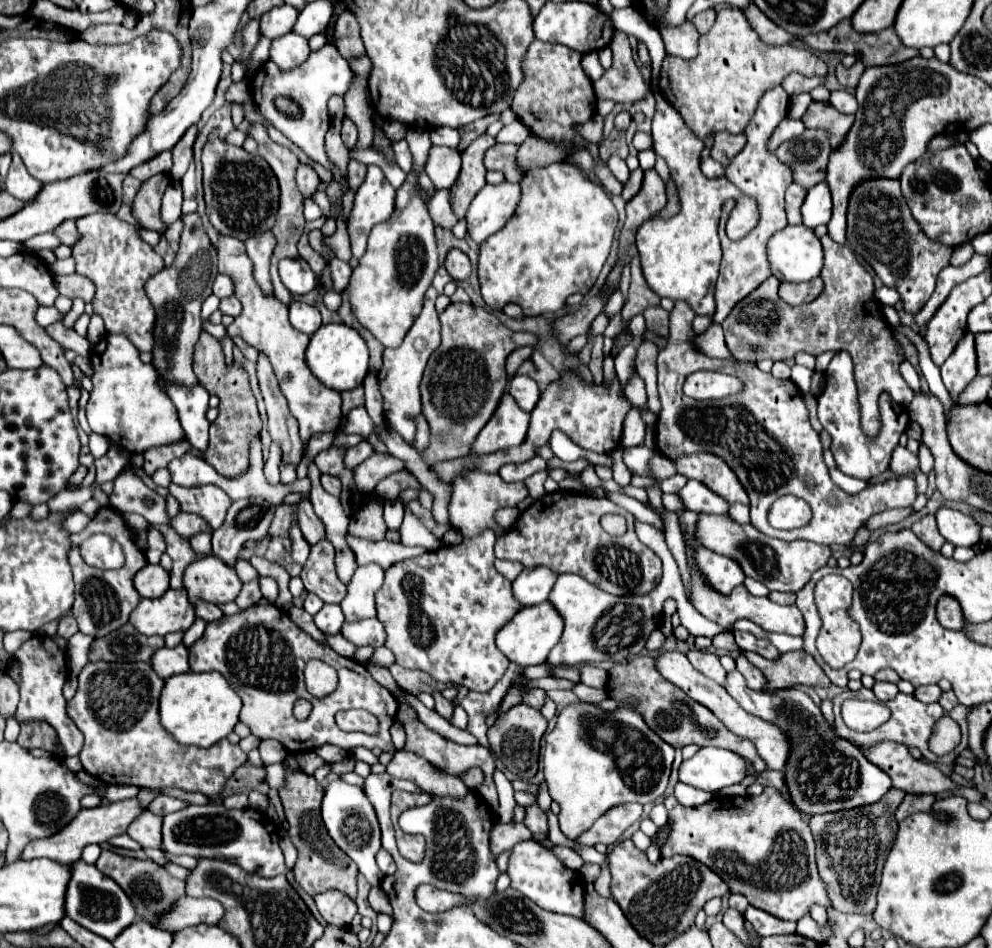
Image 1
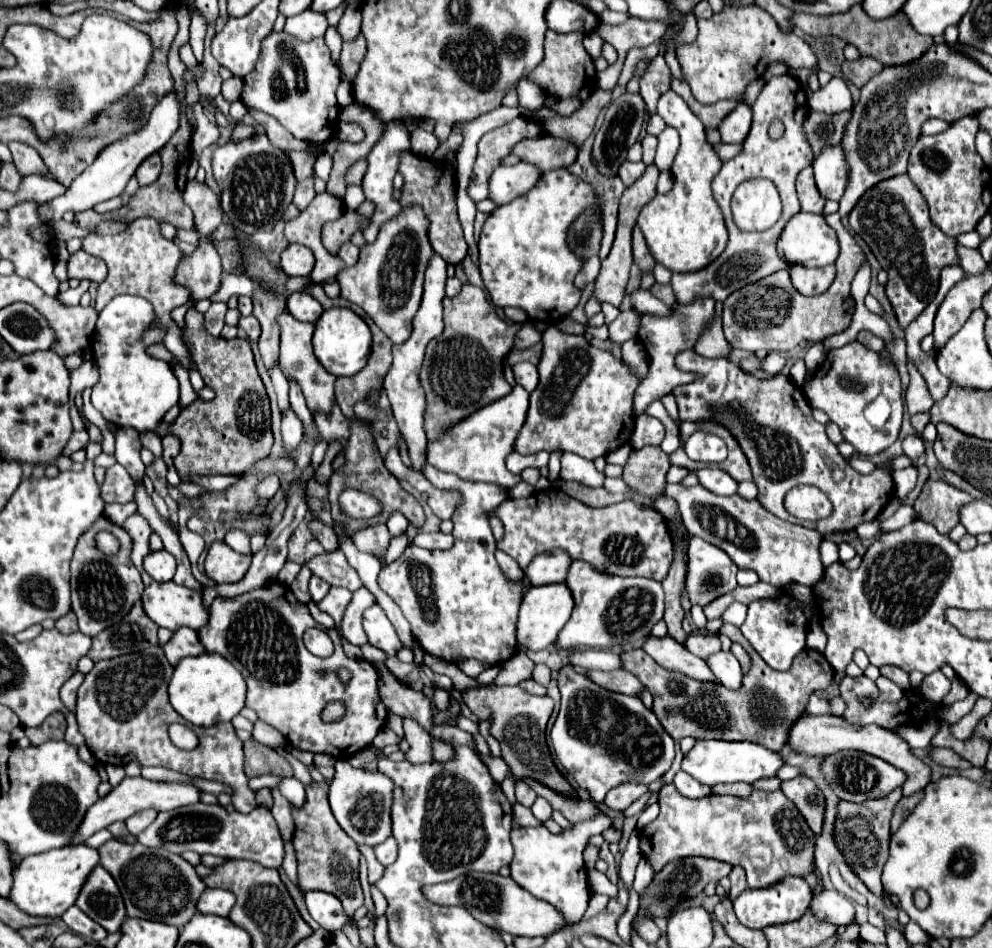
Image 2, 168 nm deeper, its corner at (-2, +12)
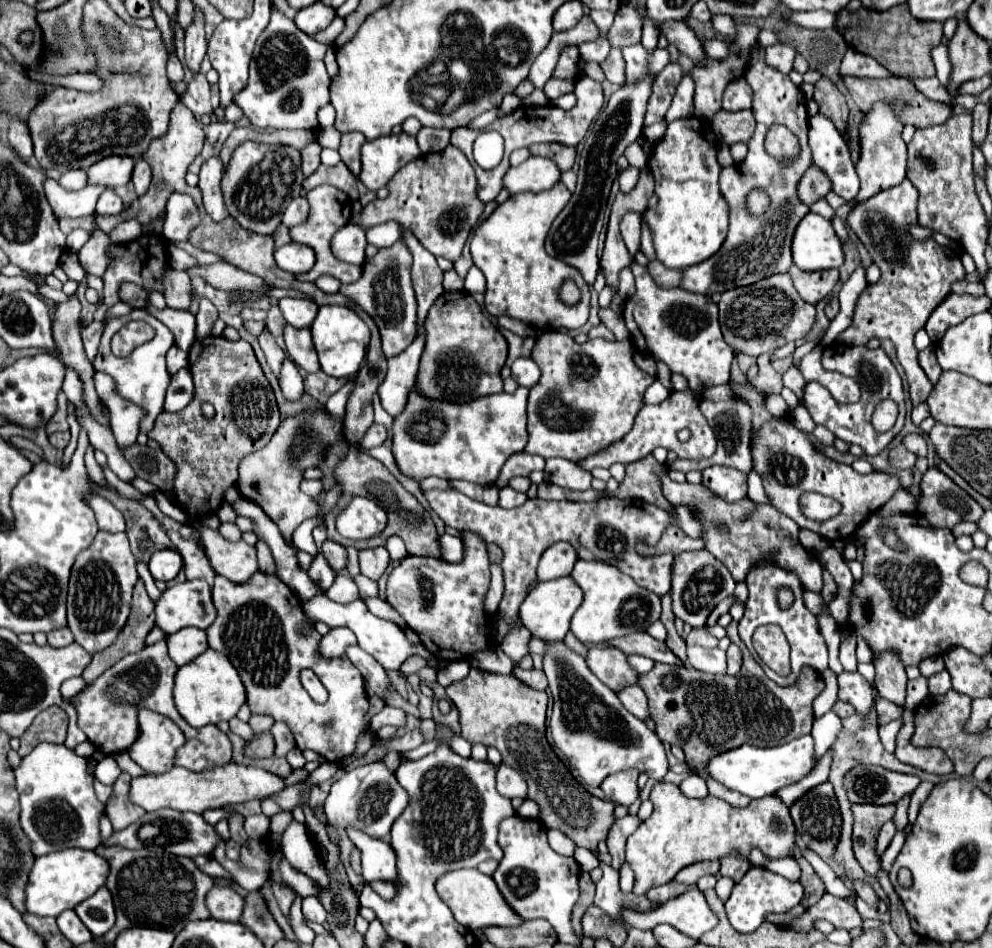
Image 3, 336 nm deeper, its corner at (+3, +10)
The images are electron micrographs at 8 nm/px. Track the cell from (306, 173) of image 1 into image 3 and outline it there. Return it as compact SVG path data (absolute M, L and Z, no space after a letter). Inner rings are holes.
M295 198L287 206L287 210L283 214L283 224L287 228L293 228L293 226L303 224L307 218L309 218L309 204L307 204L307 200L305 198Z

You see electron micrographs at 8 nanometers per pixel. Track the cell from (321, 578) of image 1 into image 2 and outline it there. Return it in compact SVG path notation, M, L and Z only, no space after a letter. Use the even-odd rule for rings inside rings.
M340 550L326 552L322 556L314 556L312 560L306 562L310 572L330 586L344 586L348 590L358 590L362 586L362 580L358 572L346 562L346 556Z

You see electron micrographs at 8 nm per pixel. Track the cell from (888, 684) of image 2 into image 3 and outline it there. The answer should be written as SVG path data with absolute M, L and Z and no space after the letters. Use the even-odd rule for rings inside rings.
M877 698L877 724L879 726L883 726L883 724L887 724L887 722L891 722L891 720L897 720L897 718L901 718L901 714L903 714L903 710L899 708L899 706L895 706L895 704L891 704L889 700L883 700L883 698Z

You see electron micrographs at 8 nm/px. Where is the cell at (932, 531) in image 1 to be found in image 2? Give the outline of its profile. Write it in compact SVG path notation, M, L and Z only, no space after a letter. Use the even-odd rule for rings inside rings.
M928 480L914 502L914 510L920 520L932 524L940 534L948 534L958 524L958 508L970 500L966 492L942 480Z

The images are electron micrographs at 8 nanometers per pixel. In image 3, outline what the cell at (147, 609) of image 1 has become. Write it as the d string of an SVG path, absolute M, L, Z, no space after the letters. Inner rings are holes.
M205 580L173 584L155 602L155 616L157 616L157 626L165 634L179 632L181 628L187 626L207 630L217 618L209 584Z

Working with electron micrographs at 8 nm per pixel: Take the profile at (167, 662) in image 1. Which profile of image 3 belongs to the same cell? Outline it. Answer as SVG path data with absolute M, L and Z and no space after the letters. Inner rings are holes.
M183 628L171 636L167 636L169 656L175 660L177 666L183 666L197 658L201 652L209 648L205 630L199 628Z

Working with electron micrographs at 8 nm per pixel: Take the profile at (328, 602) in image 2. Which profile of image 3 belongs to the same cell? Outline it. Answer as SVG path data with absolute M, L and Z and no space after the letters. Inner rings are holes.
M339 574L335 578L335 584L325 594L327 594L327 598L331 598L333 602L339 602L339 604L349 604L353 600L359 600L359 588L357 588L355 580L351 576L343 576L343 574Z

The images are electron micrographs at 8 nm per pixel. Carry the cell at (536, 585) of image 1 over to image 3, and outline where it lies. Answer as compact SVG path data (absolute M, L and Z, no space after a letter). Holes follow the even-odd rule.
M555 542L551 548L543 552L537 568L537 578L543 582L569 576L577 560L577 550L569 542Z

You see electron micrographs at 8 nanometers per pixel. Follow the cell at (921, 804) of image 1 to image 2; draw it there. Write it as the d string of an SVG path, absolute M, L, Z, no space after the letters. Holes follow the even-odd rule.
M924 790L916 792L916 794L908 796L908 798L904 796L904 798L896 804L896 808L894 808L894 818L892 818L892 832L898 830L898 826L904 822L904 818L914 810L914 806L916 806L922 798L924 798Z

